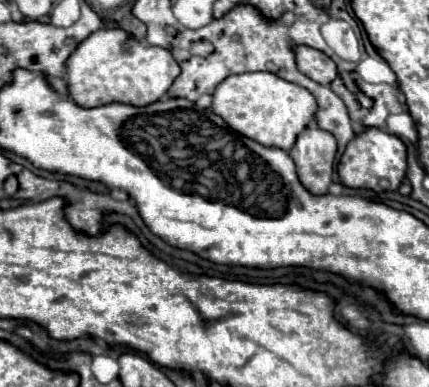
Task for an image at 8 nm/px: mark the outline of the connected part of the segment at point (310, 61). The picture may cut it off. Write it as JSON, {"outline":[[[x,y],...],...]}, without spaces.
{"outline":[[[296,47],[296,63],[304,75],[320,85],[330,85],[338,77],[336,63],[312,47]]]}

